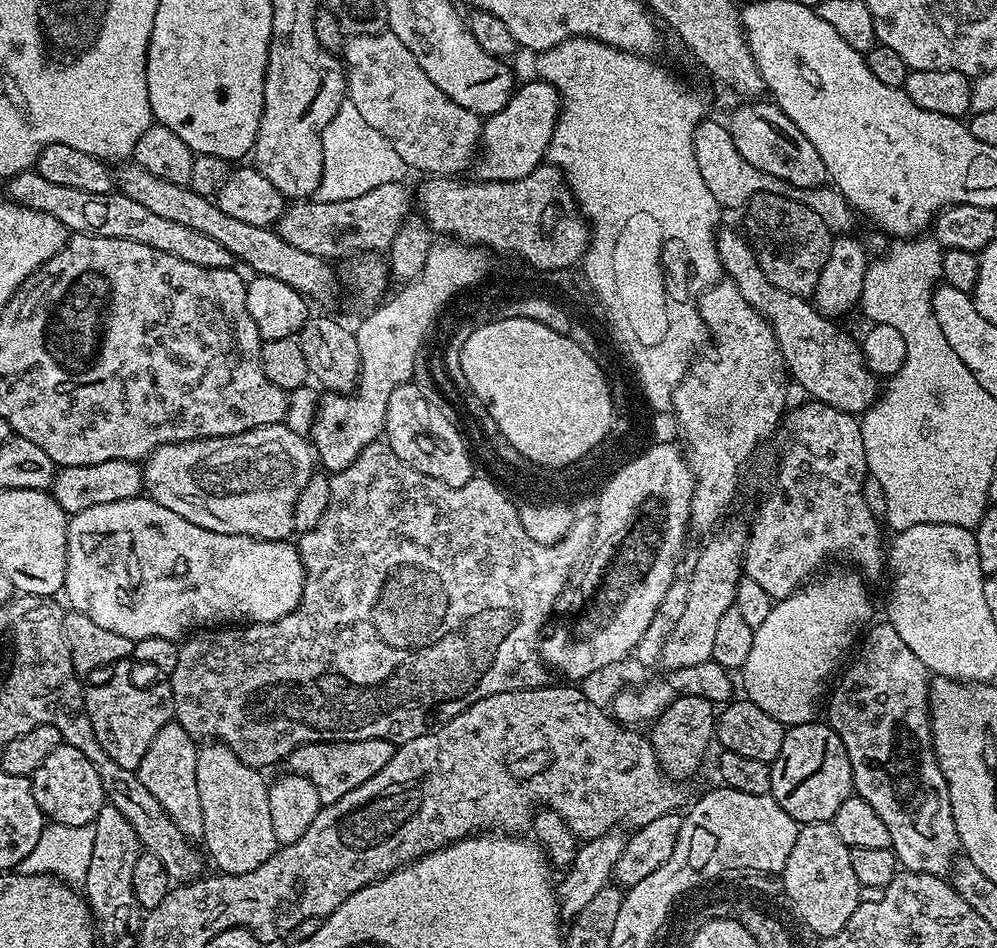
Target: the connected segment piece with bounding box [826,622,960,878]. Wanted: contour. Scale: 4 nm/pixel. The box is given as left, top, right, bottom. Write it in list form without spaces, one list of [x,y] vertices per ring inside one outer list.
[[[887,622],[873,623],[863,633],[855,653],[856,661],[843,669],[840,685],[831,689],[826,700],[826,723],[842,738],[852,767],[852,787],[878,813],[890,830],[892,851],[901,869],[931,876],[947,877],[958,856],[960,839],[954,826],[954,810],[950,806],[950,790],[938,766],[932,745],[932,707],[928,705],[930,673],[928,667],[902,642],[898,630]]]

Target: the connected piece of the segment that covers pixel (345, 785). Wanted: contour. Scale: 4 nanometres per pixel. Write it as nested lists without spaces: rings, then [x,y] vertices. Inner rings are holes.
[[[347,740],[333,744],[303,744],[286,758],[289,773],[306,778],[314,782],[314,790],[318,790],[321,805],[338,802],[350,794],[350,790],[358,790],[366,778],[374,778],[386,762],[390,762],[394,745],[390,740]]]

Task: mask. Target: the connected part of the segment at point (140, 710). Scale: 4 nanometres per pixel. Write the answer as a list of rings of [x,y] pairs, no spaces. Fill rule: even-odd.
[[[124,676],[89,687],[84,693],[84,705],[102,750],[106,750],[106,754],[110,754],[118,766],[126,766],[126,770],[131,772],[135,772],[142,758],[146,758],[146,750],[150,742],[154,742],[154,734],[158,734],[158,730],[169,724],[174,716],[171,683],[139,688]]]

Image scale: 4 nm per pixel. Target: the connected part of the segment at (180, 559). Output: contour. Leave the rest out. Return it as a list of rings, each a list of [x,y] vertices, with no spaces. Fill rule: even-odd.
[[[141,494],[134,498],[126,498],[122,502],[105,502],[102,506],[90,506],[90,510],[75,513],[68,521],[68,557],[66,558],[66,578],[63,595],[68,595],[71,611],[86,614],[97,626],[106,630],[114,630],[114,634],[122,634],[122,638],[130,638],[133,642],[142,638],[166,638],[179,641],[197,630],[212,630],[217,626],[247,626],[249,624],[269,624],[286,618],[300,605],[304,589],[304,563],[300,557],[300,549],[288,540],[256,540],[252,536],[242,534],[218,534],[214,530],[202,530],[202,526],[194,526],[194,522],[186,522],[182,514],[174,514],[174,510],[166,510],[166,506],[158,506],[158,502],[149,500]]]

